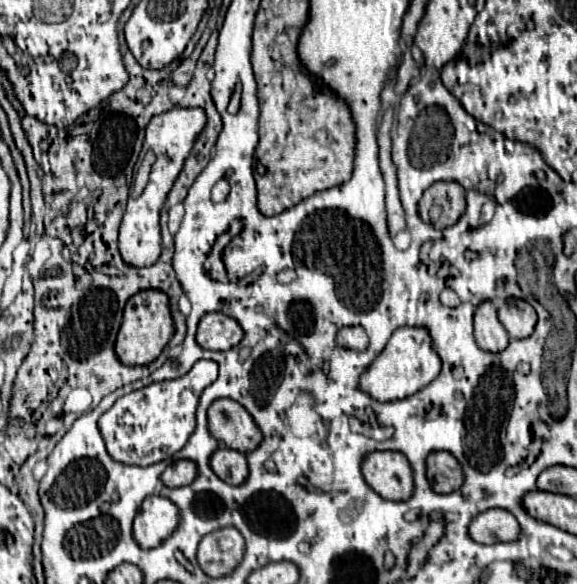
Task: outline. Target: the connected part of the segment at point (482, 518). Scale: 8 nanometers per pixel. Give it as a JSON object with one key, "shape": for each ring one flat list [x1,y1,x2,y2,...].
{"shape":[[490,508,472,520,470,538,480,544,514,542,520,538,520,524,508,510]]}

